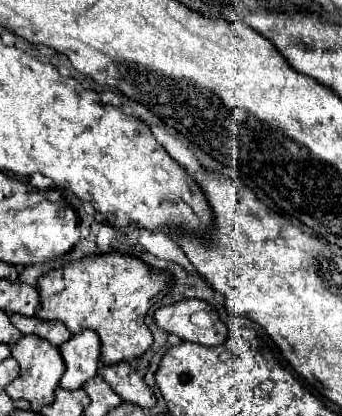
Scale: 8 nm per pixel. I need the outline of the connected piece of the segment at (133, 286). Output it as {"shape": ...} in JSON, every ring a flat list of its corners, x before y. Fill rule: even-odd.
{"shape":[[118,253,86,257,60,269,52,269,38,279,42,307,36,317,44,321,62,321,72,335,78,335,84,329,96,331,102,343,102,365,134,361,152,345,152,333,146,327,144,317,156,303,158,293,166,289,168,281,170,277,166,271,152,269,136,257]]}

